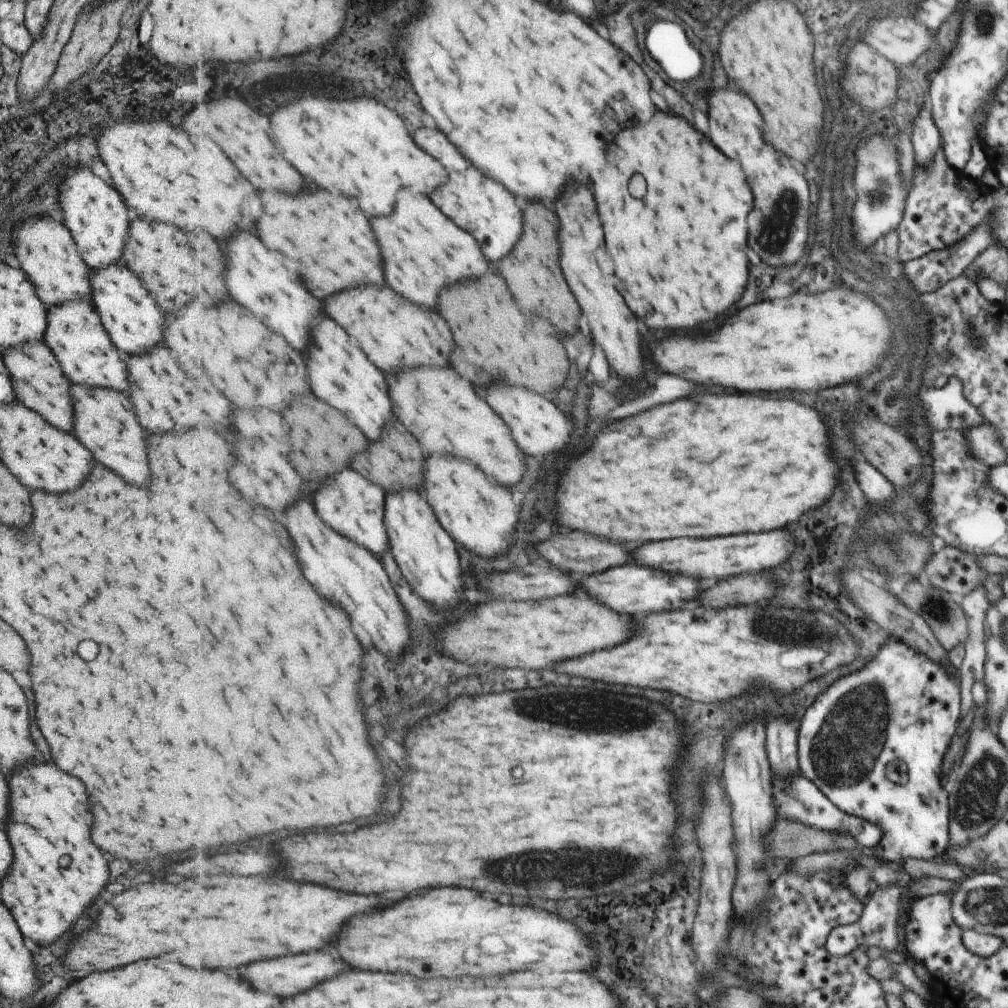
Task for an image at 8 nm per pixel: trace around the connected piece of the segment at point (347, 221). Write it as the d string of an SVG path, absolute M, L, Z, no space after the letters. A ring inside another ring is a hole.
M309 182L307 192L263 192L267 216L259 222L263 242L311 268L315 280L323 280L327 294L355 288L363 282L385 282L383 256L375 240L375 232L359 206L359 200L333 196L331 192Z

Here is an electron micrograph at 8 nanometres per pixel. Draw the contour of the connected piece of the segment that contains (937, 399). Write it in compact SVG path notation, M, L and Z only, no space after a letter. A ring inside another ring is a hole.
M951 378L941 388L923 384L917 390L916 397L931 432L945 429L963 432L969 427L977 427L979 423L987 423L974 405L965 400L959 382L958 378Z

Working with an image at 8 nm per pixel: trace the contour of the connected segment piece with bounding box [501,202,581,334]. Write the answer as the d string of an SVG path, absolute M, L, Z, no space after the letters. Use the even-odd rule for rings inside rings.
M529 202L525 216L527 216L527 228L523 228L522 238L511 251L511 256L507 256L507 260L501 260L501 272L511 292L515 292L515 298L519 300L523 312L543 312L543 316L549 316L549 320L555 324L559 332L575 334L579 326L581 305L575 293L572 293L562 269L561 254L559 254L561 248L557 242L559 218L553 210L549 210L541 202L537 204Z

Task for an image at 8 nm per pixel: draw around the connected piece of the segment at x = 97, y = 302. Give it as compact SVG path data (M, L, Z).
M110 264L107 268L90 271L89 278L91 305L120 354L141 354L161 340L161 312L133 272L125 266Z

